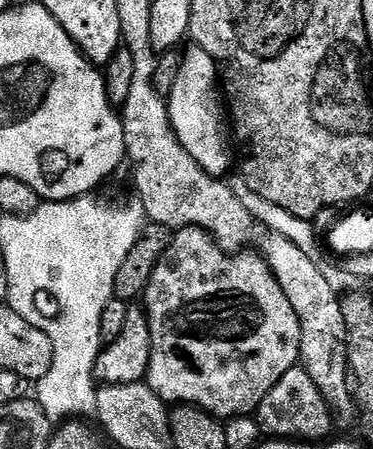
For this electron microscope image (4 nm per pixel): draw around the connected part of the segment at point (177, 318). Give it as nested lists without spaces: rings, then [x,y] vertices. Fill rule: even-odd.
[[[180,228],[171,235],[168,250],[164,250],[164,258],[152,270],[152,278],[148,282],[144,293],[144,307],[146,317],[150,323],[150,369],[146,371],[145,383],[150,385],[160,399],[170,406],[193,404],[195,408],[201,408],[209,412],[215,418],[229,418],[231,416],[248,416],[257,413],[260,402],[264,402],[264,394],[288,374],[300,360],[300,322],[296,310],[292,310],[292,302],[288,302],[288,294],[280,290],[280,282],[272,274],[268,262],[257,251],[243,250],[241,252],[226,252],[212,237],[202,228]]]

